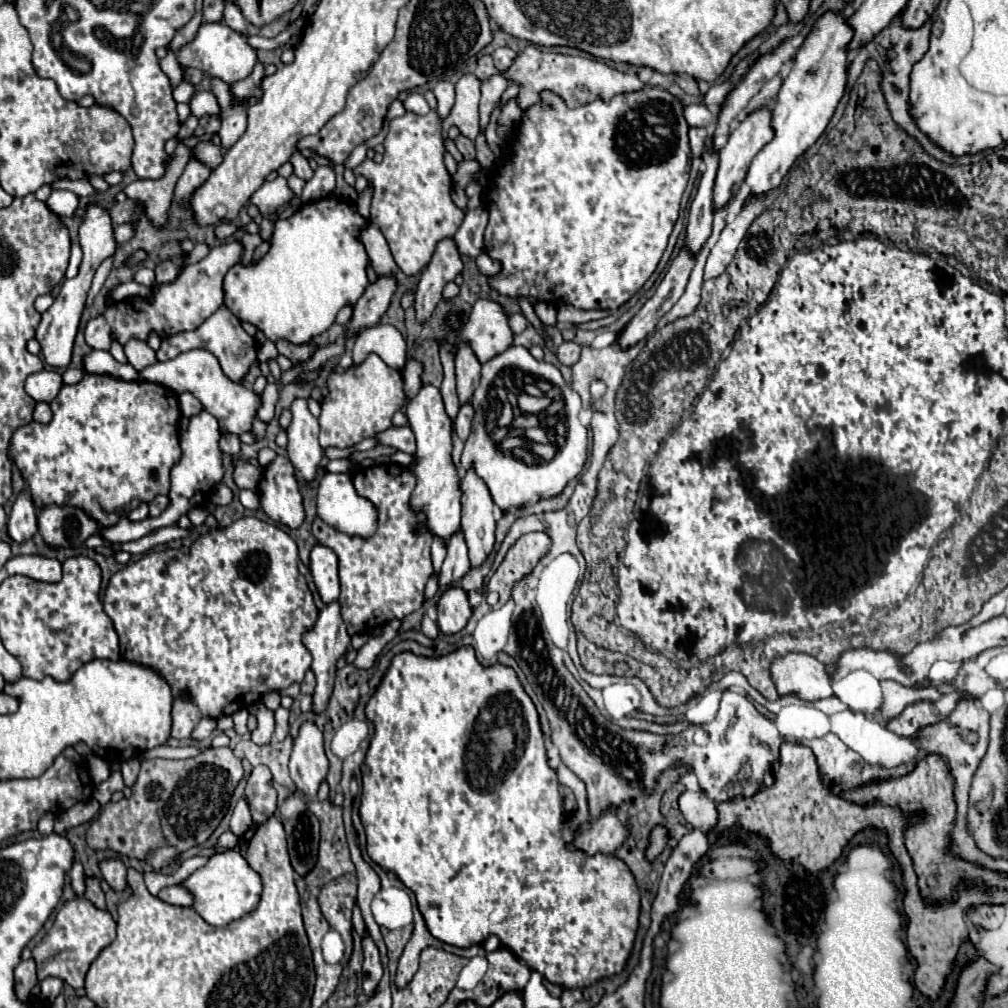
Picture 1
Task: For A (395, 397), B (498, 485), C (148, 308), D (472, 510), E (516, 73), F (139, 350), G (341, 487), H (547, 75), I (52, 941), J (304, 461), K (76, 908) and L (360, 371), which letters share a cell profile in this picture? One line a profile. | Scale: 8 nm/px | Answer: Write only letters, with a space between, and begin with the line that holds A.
A L
B
C
D
E H
F
G
I K
J

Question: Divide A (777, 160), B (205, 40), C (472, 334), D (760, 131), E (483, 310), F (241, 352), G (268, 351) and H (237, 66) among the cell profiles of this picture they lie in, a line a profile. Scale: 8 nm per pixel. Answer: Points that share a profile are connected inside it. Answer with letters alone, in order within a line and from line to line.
A
B H
C E
D
F
G

